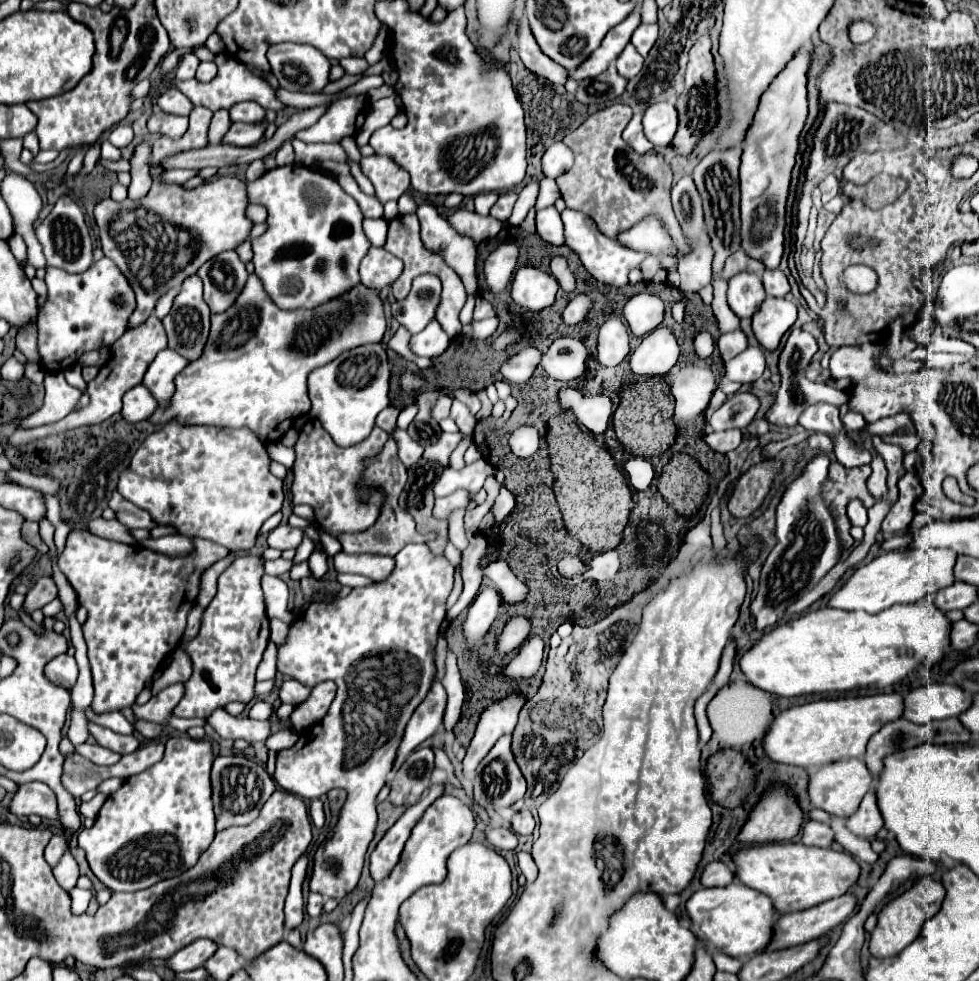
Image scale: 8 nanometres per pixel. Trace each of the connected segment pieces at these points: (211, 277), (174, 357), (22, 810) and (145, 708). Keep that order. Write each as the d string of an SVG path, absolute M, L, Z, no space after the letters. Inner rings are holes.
M236 251L218 253L214 259L208 259L196 275L204 283L204 299L212 313L226 311L236 301L248 279L246 267Z
M164 349L158 353L156 361L148 367L142 385L152 391L152 397L158 401L160 407L170 405L170 397L174 391L174 377L188 365L188 361L174 353L172 349Z
M32 781L32 783L20 785L18 791L12 795L8 811L16 817L38 815L42 819L60 823L56 793L52 789L48 789L48 785L44 785L42 781Z
M174 683L174 685L168 685L166 689L162 689L146 705L134 703L131 709L136 717L142 717L142 719L148 719L154 723L166 721L168 727L174 727L178 731L186 731L188 727L194 727L194 725L204 727L206 725L204 719L178 719L172 715L172 707L182 699L182 695L184 695L184 683Z

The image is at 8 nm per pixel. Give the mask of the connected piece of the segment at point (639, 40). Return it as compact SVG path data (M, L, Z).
M642 23L642 25L634 31L630 43L636 47L636 51L638 51L642 57L646 57L648 51L652 49L652 45L656 43L656 39L658 39L658 25L656 25L656 23L652 23L652 25Z

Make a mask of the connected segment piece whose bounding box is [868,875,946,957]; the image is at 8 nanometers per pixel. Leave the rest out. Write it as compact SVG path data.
M926 875L922 879L918 879L910 889L906 889L902 895L898 895L896 899L888 901L880 913L878 913L878 925L874 927L874 931L870 933L870 953L874 957L892 957L892 953L900 953L904 949L904 945L910 945L926 919L934 917L940 911L942 899L944 899L944 887L940 881L936 881L934 877Z

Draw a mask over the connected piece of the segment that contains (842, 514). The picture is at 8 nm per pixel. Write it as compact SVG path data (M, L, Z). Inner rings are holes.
M832 462L829 467L828 479L824 483L822 497L824 497L830 513L836 519L836 527L840 531L840 539L842 539L844 549L852 547L852 543L854 543L854 539L850 535L852 525L846 515L848 501L852 497L858 497L866 507L872 507L876 503L876 499L868 493L868 487L866 487L870 473L872 473L870 465L844 469L838 465L838 462Z

